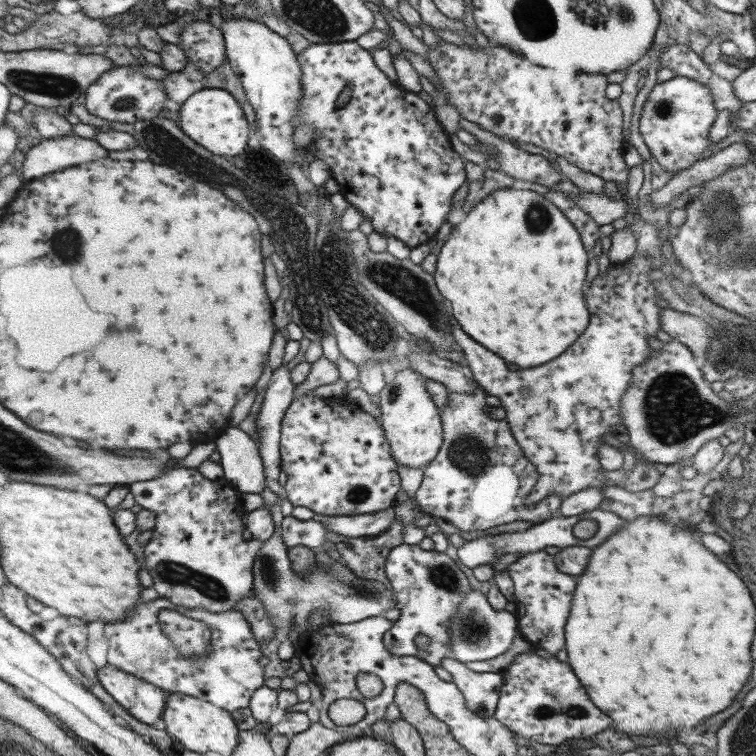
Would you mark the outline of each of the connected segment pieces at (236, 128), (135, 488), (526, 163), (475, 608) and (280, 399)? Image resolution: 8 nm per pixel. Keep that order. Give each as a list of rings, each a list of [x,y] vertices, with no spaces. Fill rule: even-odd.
[[[206,88],[184,101],[180,110],[180,128],[200,146],[218,156],[238,156],[253,142],[253,133],[239,102],[227,90]]]
[[[172,468],[158,478],[135,482],[128,487],[134,495],[135,504],[156,515],[152,538],[144,546],[144,560],[160,596],[189,609],[204,608],[213,613],[225,613],[234,610],[236,602],[251,594],[254,582],[252,566],[263,542],[254,538],[248,541],[242,537],[242,518],[246,513],[243,493],[233,487],[226,477],[210,480],[197,468]]]
[[[462,116],[459,124],[460,128],[474,135],[478,141],[485,143],[493,150],[498,150],[496,162],[499,164],[500,170],[508,174],[508,177],[519,181],[543,184],[548,189],[562,182],[562,174],[557,172],[544,156],[529,153],[520,147],[517,148],[514,146],[514,141],[500,138]]]
[[[470,590],[462,604],[458,604],[450,620],[450,646],[454,659],[460,663],[485,661],[508,652],[518,636],[517,616],[506,610],[494,610],[487,596],[479,590]]]
[[[282,364],[281,367],[278,367],[273,371],[267,389],[265,390],[264,401],[262,403],[261,410],[259,411],[256,420],[256,428],[259,433],[259,442],[261,443],[261,446],[258,447],[258,450],[263,461],[264,474],[266,475],[266,486],[270,488],[274,494],[277,494],[279,500],[282,498],[287,498],[286,489],[284,489],[284,487],[278,483],[278,476],[280,476],[282,463],[281,453],[279,452],[281,422],[282,418],[284,418],[284,412],[286,412],[288,406],[290,406],[292,401],[295,399],[295,384],[292,382],[290,370],[292,370],[292,368],[288,368],[287,364]]]

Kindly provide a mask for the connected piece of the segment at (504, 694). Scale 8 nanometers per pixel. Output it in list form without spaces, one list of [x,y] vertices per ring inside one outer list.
[[[532,650],[532,654],[520,653],[516,655],[514,662],[502,670],[500,674],[503,679],[503,686],[493,717],[513,733],[538,743],[560,745],[568,744],[568,742],[576,739],[590,740],[590,737],[594,737],[594,735],[612,726],[611,718],[589,700],[584,686],[573,674],[569,663],[560,662],[556,657],[541,658]]]

